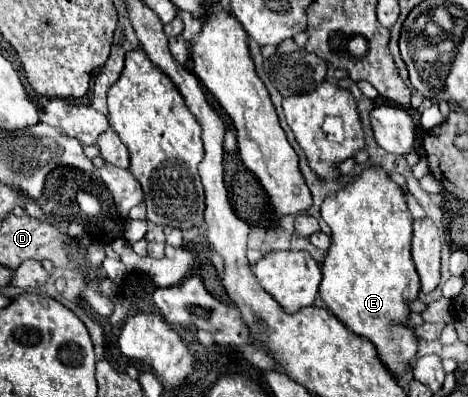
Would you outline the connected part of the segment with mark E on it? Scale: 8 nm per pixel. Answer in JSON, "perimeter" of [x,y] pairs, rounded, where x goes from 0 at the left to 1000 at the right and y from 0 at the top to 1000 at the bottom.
{"perimeter":[[[791,416],[752,461],[735,466],[731,481],[718,481],[714,491],[697,496],[684,521],[684,542],[709,577],[709,617],[688,668],[692,698],[684,713],[684,743],[692,763],[701,763],[709,788],[748,834],[791,854],[803,869],[812,904],[842,945],[859,940],[889,904],[889,849],[885,834],[863,829],[855,809],[872,809],[872,758],[885,758],[897,738],[897,703],[876,642],[880,542],[868,511],[868,476],[846,466],[816,421]]]}

